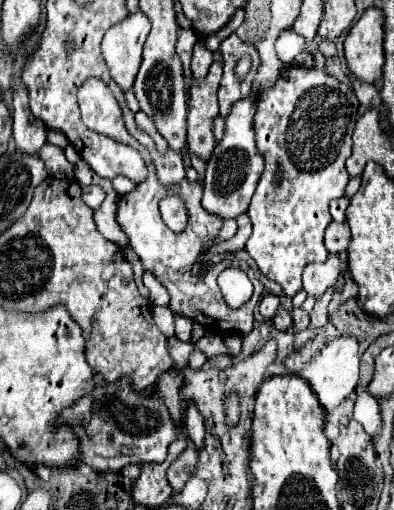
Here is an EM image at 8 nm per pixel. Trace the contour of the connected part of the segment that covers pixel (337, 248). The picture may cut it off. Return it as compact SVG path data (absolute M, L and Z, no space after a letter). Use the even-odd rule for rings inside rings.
M331 222L325 230L325 246L329 250L329 254L335 254L339 258L345 256L345 250L349 246L349 226L343 222L343 224L337 224L337 222Z

